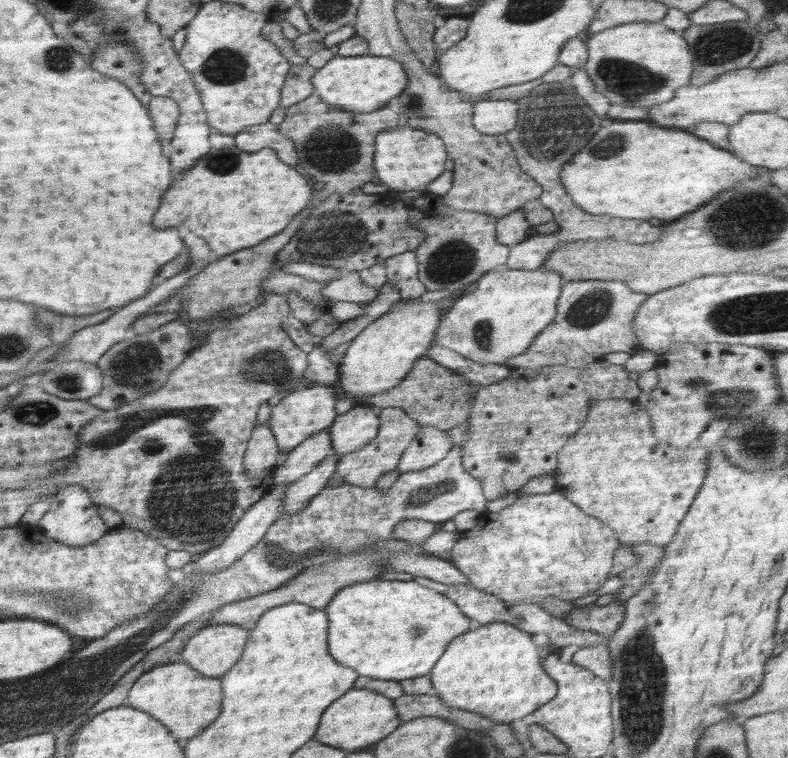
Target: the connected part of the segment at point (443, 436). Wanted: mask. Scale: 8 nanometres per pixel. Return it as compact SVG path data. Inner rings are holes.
M434 426L421 427L402 454L397 470L405 473L434 466L446 457L452 445L454 438L447 431Z

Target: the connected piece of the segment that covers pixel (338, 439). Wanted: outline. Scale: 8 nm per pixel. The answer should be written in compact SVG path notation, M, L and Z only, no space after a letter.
M357 405L349 412L337 415L330 429L332 454L345 455L368 444L380 428L379 407Z

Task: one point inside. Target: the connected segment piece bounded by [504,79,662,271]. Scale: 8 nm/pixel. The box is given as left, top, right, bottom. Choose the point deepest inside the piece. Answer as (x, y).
(554, 123)

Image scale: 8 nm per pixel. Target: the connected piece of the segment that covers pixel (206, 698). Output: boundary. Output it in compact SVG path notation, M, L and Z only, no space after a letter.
M180 660L142 674L142 677L134 682L123 703L152 715L166 725L179 742L187 742L218 718L221 702L220 677L203 676Z

